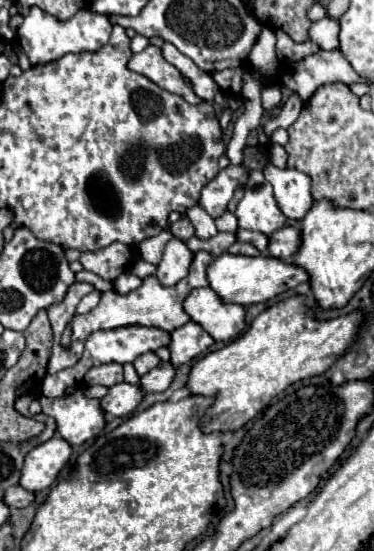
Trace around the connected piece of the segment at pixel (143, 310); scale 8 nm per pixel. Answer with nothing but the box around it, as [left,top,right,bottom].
[47,252,213,374]

